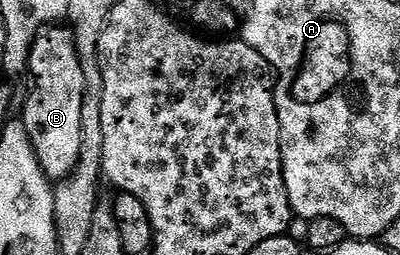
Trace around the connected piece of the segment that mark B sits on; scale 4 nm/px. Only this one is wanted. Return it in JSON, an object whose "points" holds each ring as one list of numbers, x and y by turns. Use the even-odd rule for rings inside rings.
{"points":[[50,27,38,35,31,47,28,76,34,77,33,90,21,109,19,120,31,139,39,167,43,167,50,182,56,183,75,171,79,151,83,148,85,76,72,28]]}

